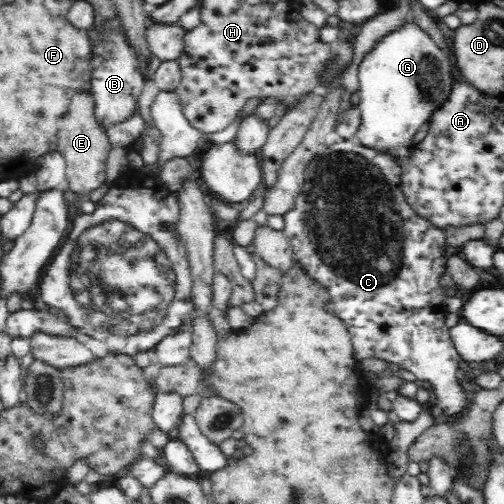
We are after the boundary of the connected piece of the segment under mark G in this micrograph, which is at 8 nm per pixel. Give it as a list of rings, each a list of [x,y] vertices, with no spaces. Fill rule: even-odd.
[[[408,18],[407,24],[384,36],[377,42],[374,48],[366,54],[358,66],[357,76],[359,78],[358,93],[360,95],[360,103],[356,107],[360,110],[361,122],[355,132],[355,141],[371,148],[372,150],[377,150],[378,152],[387,154],[387,156],[391,157],[391,160],[395,160],[398,164],[410,162],[410,160],[412,160],[412,154],[414,154],[414,146],[416,146],[416,144],[414,144],[414,136],[418,134],[418,130],[420,130],[422,126],[427,126],[428,123],[431,122],[431,119],[434,118],[434,114],[437,110],[446,104],[447,96],[450,96],[450,93],[453,92],[452,86],[454,82],[454,72],[451,69],[448,57],[442,53],[442,50],[438,47],[438,44],[430,38],[430,35],[426,34],[418,25],[411,22]]]

